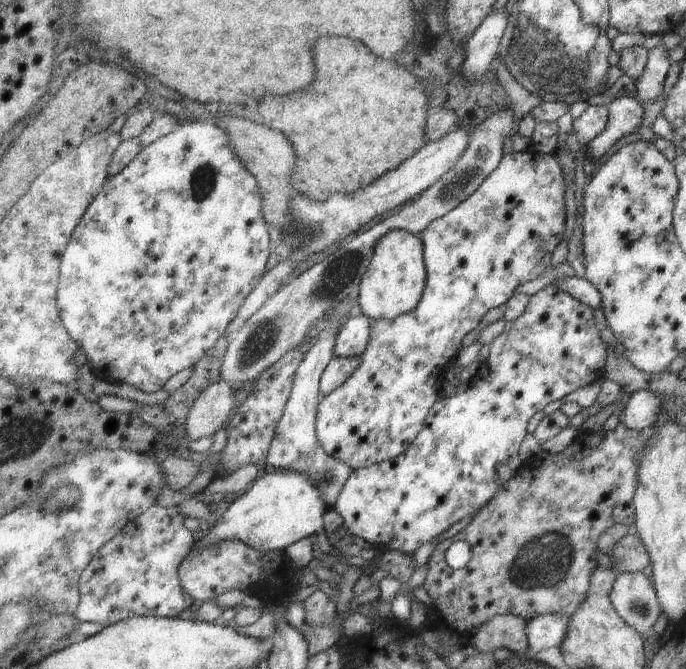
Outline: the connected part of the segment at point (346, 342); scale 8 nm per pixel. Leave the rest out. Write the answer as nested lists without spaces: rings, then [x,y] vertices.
[[[364,313],[347,319],[339,332],[335,355],[349,358],[349,356],[361,356],[371,343],[371,319]]]

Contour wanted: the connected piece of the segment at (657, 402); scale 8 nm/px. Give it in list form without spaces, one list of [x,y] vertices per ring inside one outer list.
[[[642,389],[625,402],[619,414],[619,422],[630,430],[645,432],[660,420],[663,410],[661,398],[649,390]]]

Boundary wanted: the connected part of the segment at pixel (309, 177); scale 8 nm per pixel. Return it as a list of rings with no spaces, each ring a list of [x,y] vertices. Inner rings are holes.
[[[323,38],[323,42],[315,46],[315,58],[315,82],[307,90],[289,96],[267,94],[267,98],[259,102],[263,120],[259,114],[257,119],[264,126],[283,130],[283,134],[295,142],[295,150],[299,150],[295,188],[305,194],[311,192],[315,200],[327,200],[331,194],[355,192],[365,184],[377,182],[379,176],[398,169],[403,162],[418,154],[429,143],[426,128],[433,107],[419,80],[407,68],[375,56],[363,42],[349,38]]]

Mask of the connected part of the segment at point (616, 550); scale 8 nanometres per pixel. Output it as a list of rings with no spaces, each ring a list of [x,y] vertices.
[[[636,535],[623,536],[623,538],[611,548],[611,554],[609,555],[607,553],[607,556],[609,556],[613,562],[610,570],[613,570],[618,576],[627,572],[643,571],[645,567],[651,564],[645,546],[643,546],[641,540]]]

